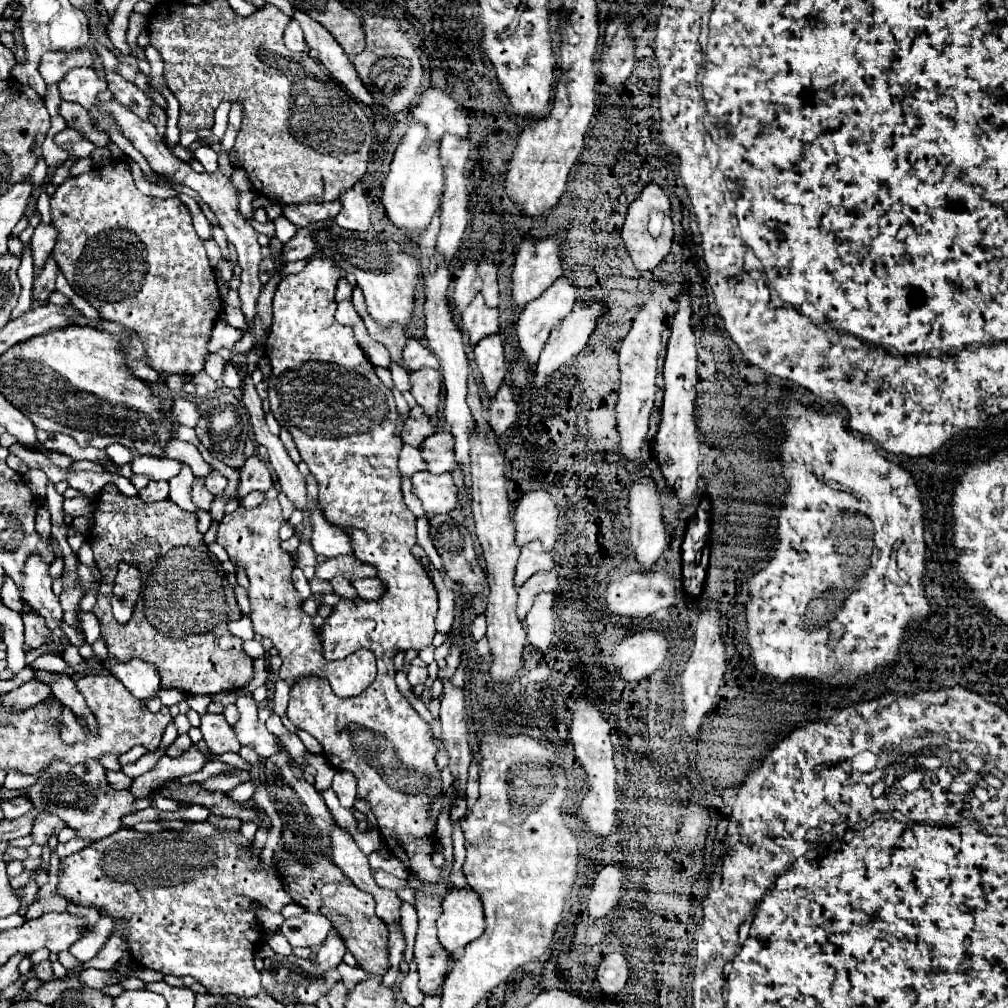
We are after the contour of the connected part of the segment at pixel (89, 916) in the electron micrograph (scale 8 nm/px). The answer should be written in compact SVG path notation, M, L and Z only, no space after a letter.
M72 902L68 904L68 912L74 914L74 916L84 916L90 926L94 926L98 922L98 918L100 918L100 912L96 908L92 908L92 906L80 906L80 904L72 904Z

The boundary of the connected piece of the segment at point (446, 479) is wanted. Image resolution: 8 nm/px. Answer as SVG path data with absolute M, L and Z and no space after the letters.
M418 472L412 476L414 494L422 500L426 514L448 514L460 504L458 486L450 474Z

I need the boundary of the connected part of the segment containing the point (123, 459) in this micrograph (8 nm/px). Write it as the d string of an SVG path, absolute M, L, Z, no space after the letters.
M110 444L110 446L106 448L106 456L110 456L110 460L112 460L114 464L122 466L122 464L128 464L134 456L138 456L138 452L130 450L130 448L122 446L122 444Z

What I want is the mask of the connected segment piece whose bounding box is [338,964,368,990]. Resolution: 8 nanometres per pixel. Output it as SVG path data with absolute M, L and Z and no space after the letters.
M340 964L338 966L338 972L342 974L342 984L348 988L348 990L352 990L358 982L362 982L362 980L366 980L368 978L368 974L362 970L362 968L350 968L350 966L346 966L346 964Z

